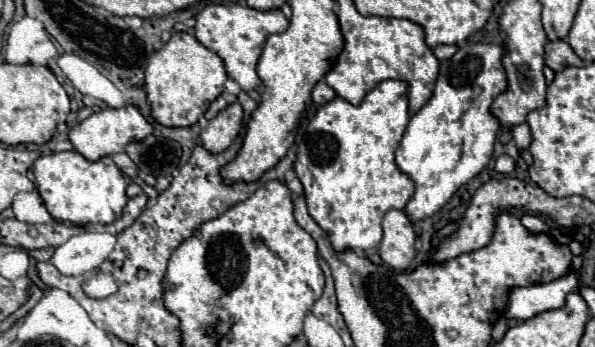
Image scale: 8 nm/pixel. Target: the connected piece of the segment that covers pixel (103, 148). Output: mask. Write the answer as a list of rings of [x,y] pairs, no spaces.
[[[125,105],[119,109],[107,107],[103,111],[93,113],[91,117],[87,117],[83,123],[75,125],[69,133],[69,141],[75,145],[75,149],[89,157],[91,161],[95,161],[97,157],[105,157],[105,155],[113,155],[113,153],[121,153],[125,151],[127,143],[131,141],[143,141],[147,135],[153,133],[151,123],[141,115],[141,109],[135,105]]]

